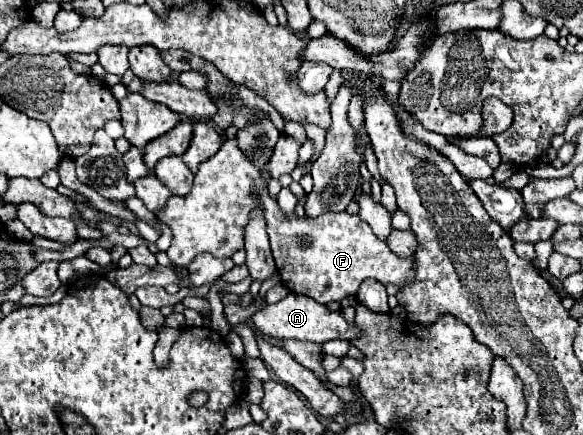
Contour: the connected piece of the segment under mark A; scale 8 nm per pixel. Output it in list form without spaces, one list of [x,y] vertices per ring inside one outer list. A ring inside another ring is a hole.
[[[289,293],[285,299],[281,299],[275,305],[267,305],[253,313],[251,323],[257,331],[261,331],[267,337],[275,337],[279,341],[283,339],[299,339],[299,341],[313,341],[313,343],[325,343],[331,339],[347,339],[359,335],[359,329],[353,323],[347,323],[339,311],[331,311],[327,305],[321,305],[313,301],[311,297],[301,297],[297,293]]]

